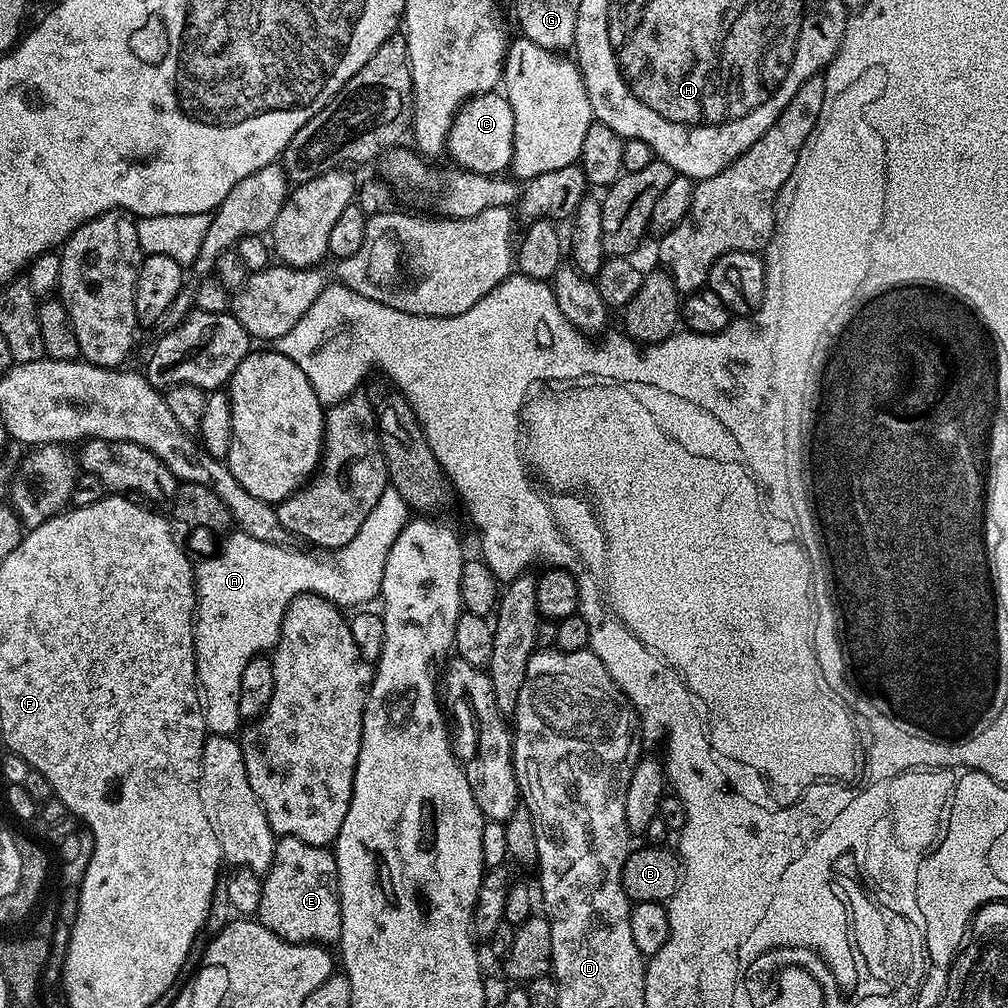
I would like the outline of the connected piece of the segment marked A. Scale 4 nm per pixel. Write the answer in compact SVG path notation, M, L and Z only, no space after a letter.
M389 486L382 490L378 506L366 514L366 522L362 522L358 534L350 538L346 547L329 555L332 556L329 560L311 551L283 548L283 543L259 541L232 530L223 537L215 554L203 557L195 565L196 618L192 633L196 647L196 683L200 690L200 709L204 711L204 727L211 735L235 737L241 731L242 670L246 670L254 657L275 649L284 615L293 600L299 596L321 596L344 610L371 605L368 603L380 594L386 554L390 554L390 546L394 546L394 540L402 534L409 519L409 504L398 490Z

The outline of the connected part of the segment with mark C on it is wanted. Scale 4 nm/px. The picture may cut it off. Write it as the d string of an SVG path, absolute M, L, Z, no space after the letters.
M496 90L473 96L460 105L451 126L448 127L446 141L447 155L452 155L455 167L466 172L477 172L480 176L503 173L512 163L513 118L514 112L510 110L510 102Z

